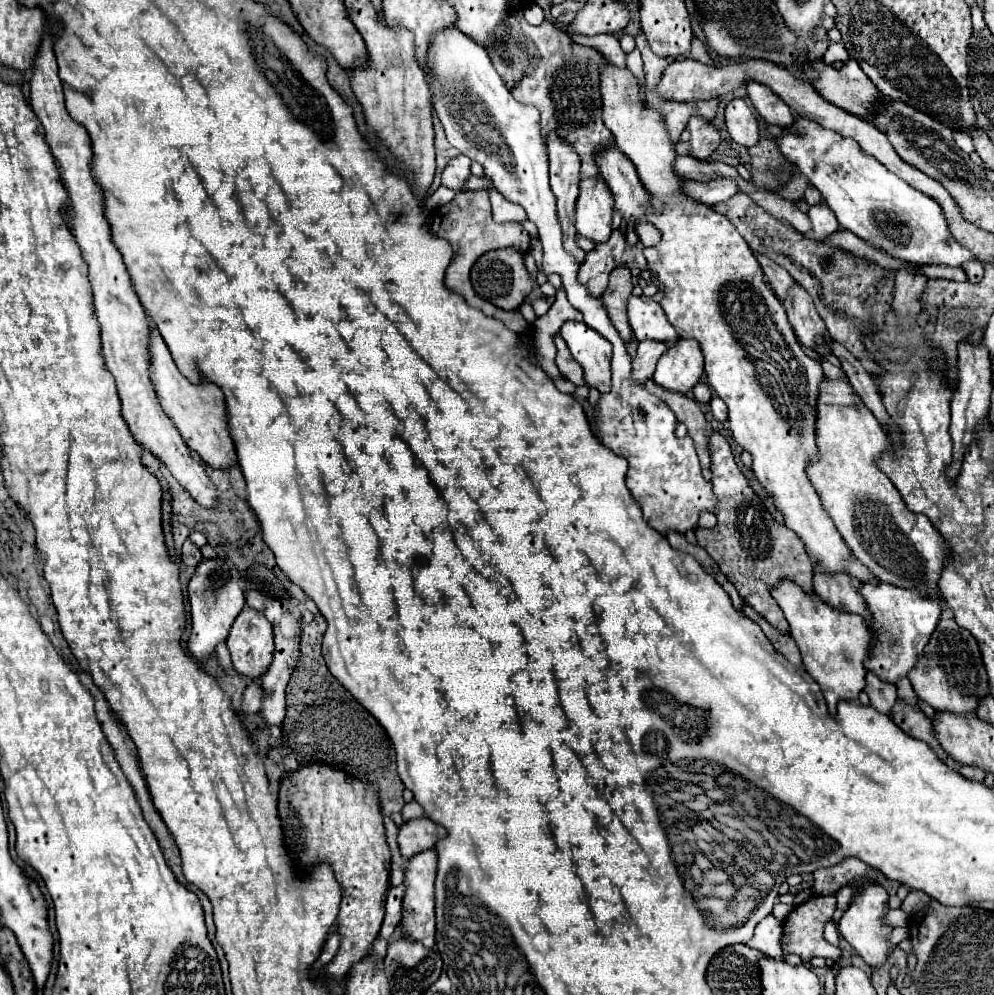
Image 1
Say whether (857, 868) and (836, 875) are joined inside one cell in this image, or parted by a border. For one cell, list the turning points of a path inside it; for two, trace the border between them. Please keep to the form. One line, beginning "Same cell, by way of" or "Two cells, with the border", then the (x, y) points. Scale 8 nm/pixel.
Same cell, by way of (845, 868)

